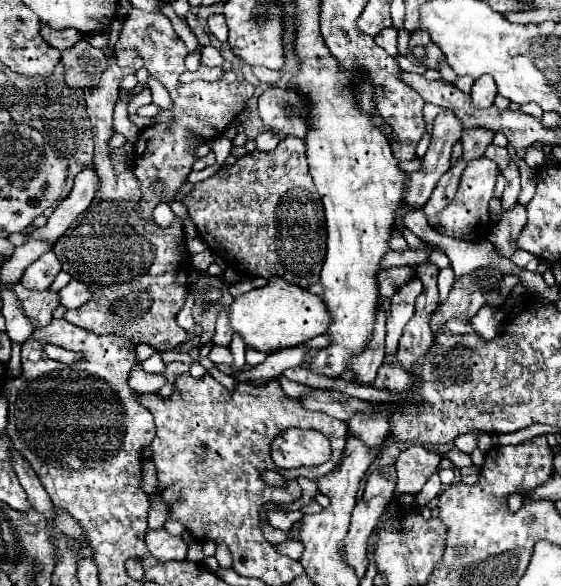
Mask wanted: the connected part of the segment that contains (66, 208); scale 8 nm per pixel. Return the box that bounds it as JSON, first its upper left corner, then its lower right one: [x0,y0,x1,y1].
[29,164,99,244]

